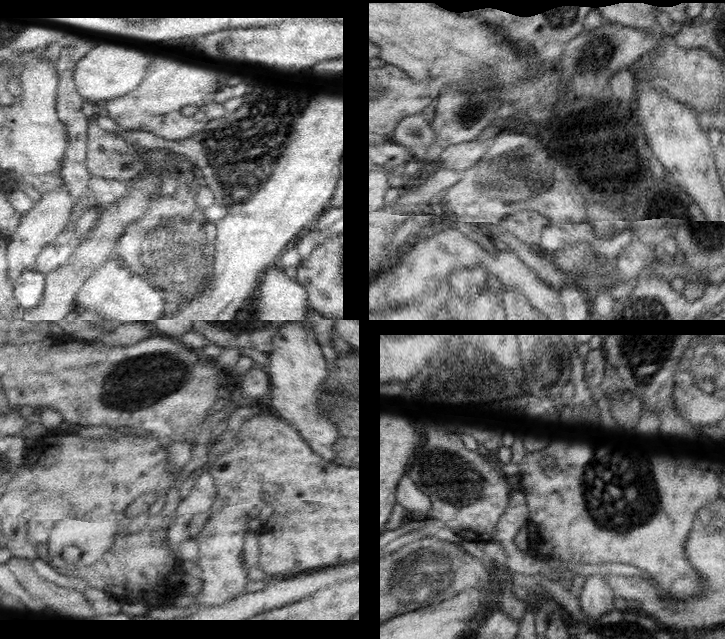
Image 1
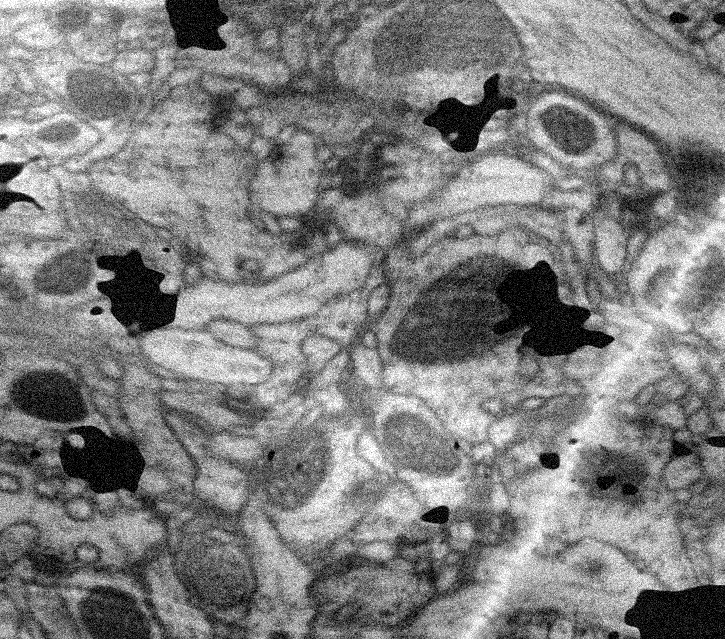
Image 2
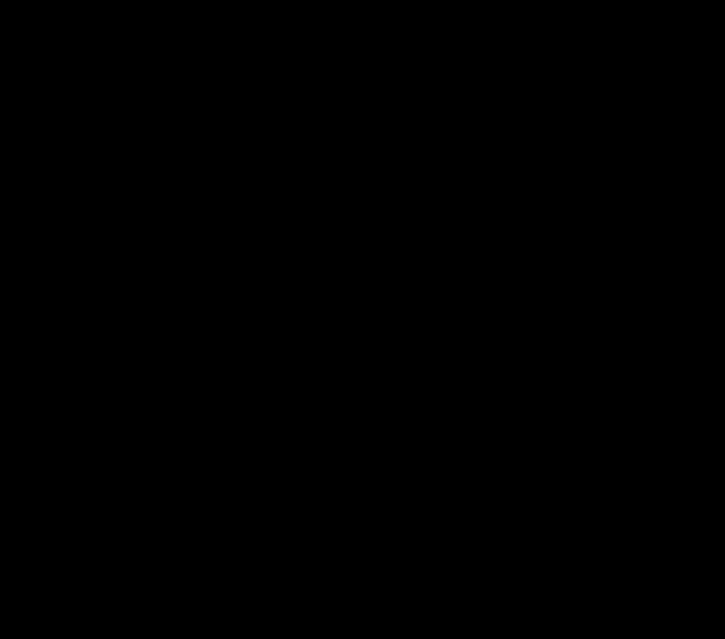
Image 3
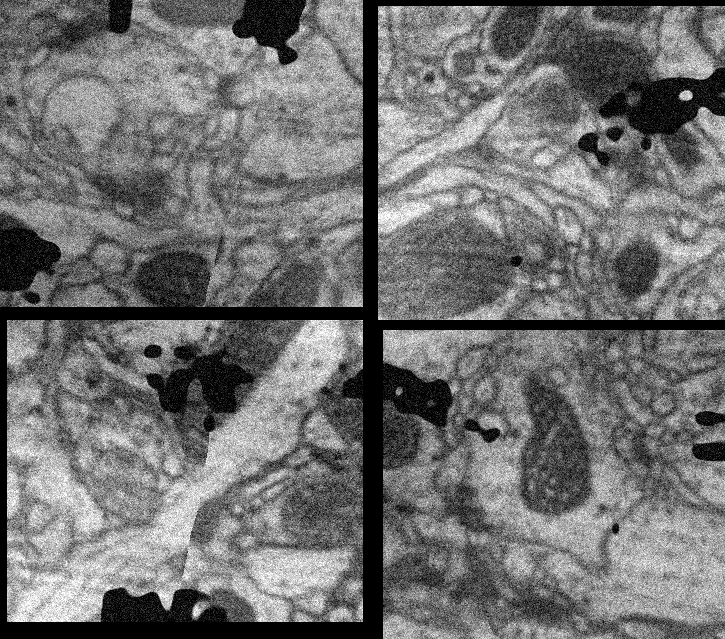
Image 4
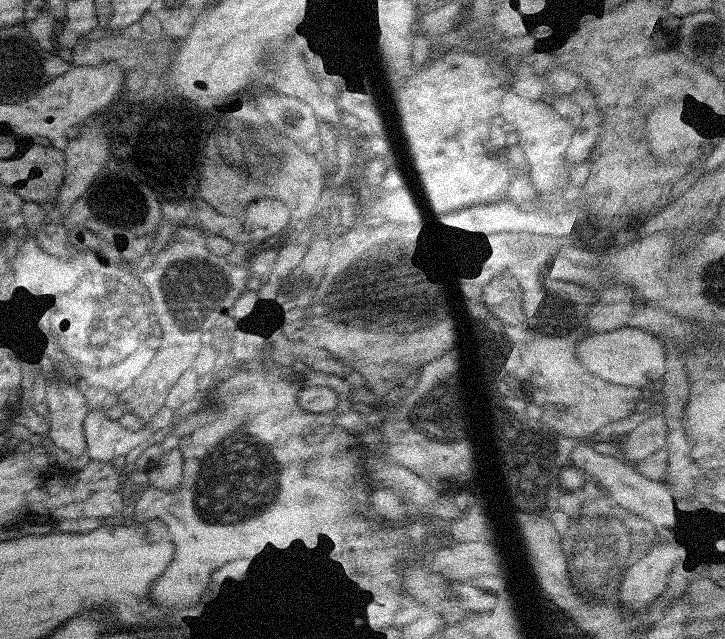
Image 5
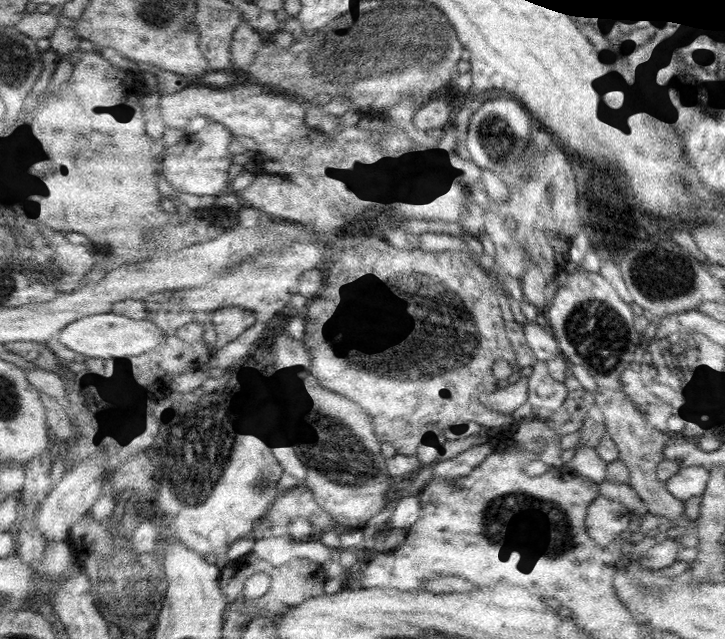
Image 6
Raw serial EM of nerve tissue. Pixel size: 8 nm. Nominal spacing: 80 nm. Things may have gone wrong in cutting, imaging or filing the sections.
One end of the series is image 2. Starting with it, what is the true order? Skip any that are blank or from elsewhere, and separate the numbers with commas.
2, 6, 5, 1, 4

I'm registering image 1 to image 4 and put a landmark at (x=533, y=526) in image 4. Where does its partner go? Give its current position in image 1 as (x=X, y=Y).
(x=606, y=547)

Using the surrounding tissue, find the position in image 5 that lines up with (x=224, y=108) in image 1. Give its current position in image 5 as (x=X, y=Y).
(x=526, y=410)

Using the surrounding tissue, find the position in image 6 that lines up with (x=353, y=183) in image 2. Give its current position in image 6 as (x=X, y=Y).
(x=279, y=172)

